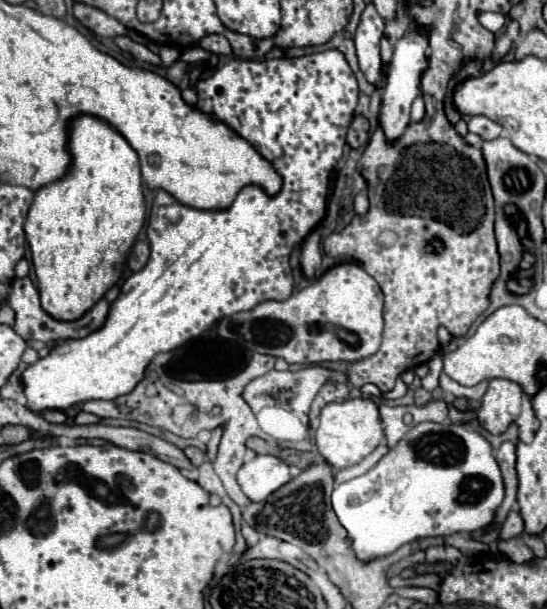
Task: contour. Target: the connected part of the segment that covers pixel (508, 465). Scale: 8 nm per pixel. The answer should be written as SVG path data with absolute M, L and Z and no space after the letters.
M502 442L502 446L496 450L496 460L500 464L502 476L504 476L504 486L506 486L506 496L502 506L496 512L494 524L502 524L504 518L508 516L512 504L516 502L516 490L518 490L518 476L516 476L516 444L514 442Z

